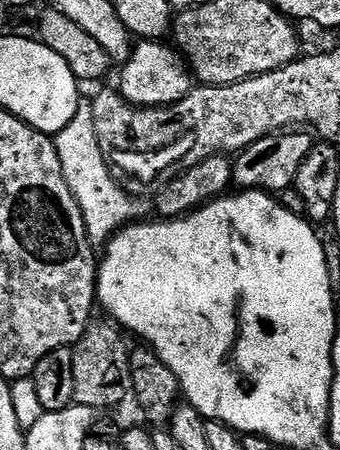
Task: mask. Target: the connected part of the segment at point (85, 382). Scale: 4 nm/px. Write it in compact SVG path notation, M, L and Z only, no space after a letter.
M90 323L73 348L75 358L75 401L88 408L104 410L130 399L133 391L130 345L125 345L126 337L116 323Z

